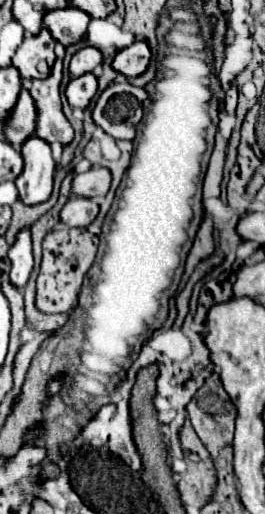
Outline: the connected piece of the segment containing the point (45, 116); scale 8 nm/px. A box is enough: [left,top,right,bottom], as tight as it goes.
[30,59,74,145]

